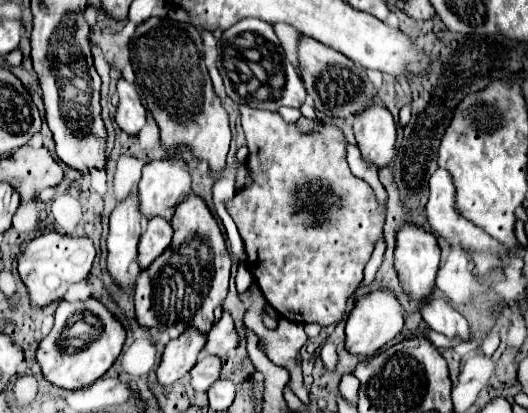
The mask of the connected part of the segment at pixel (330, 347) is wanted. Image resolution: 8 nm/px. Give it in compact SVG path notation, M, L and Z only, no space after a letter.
M325 344L325 346L321 346L319 354L321 354L321 360L323 360L325 370L333 372L333 370L337 368L337 350L335 350L335 344Z

